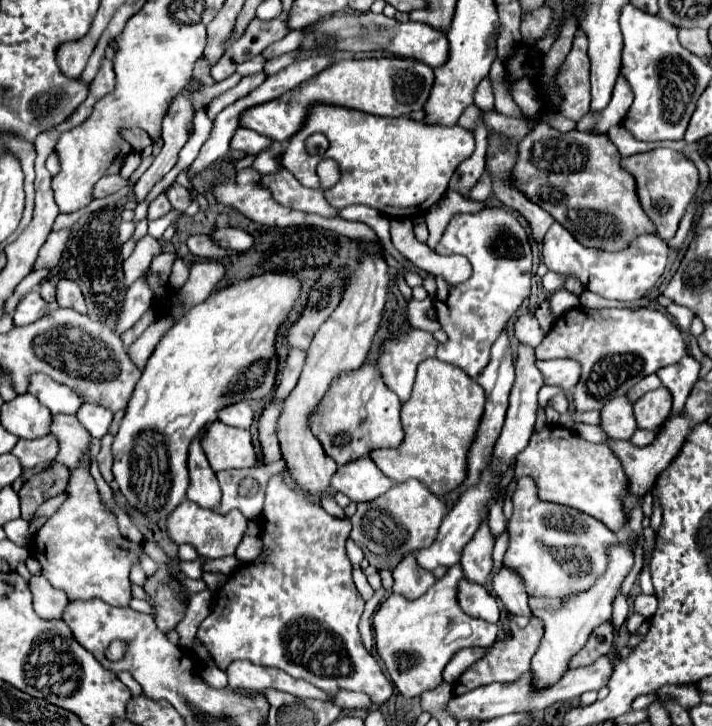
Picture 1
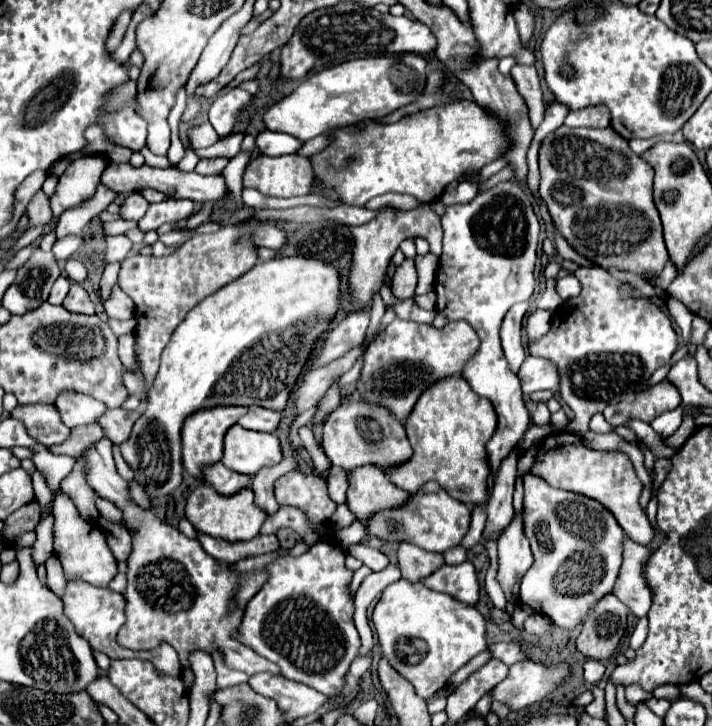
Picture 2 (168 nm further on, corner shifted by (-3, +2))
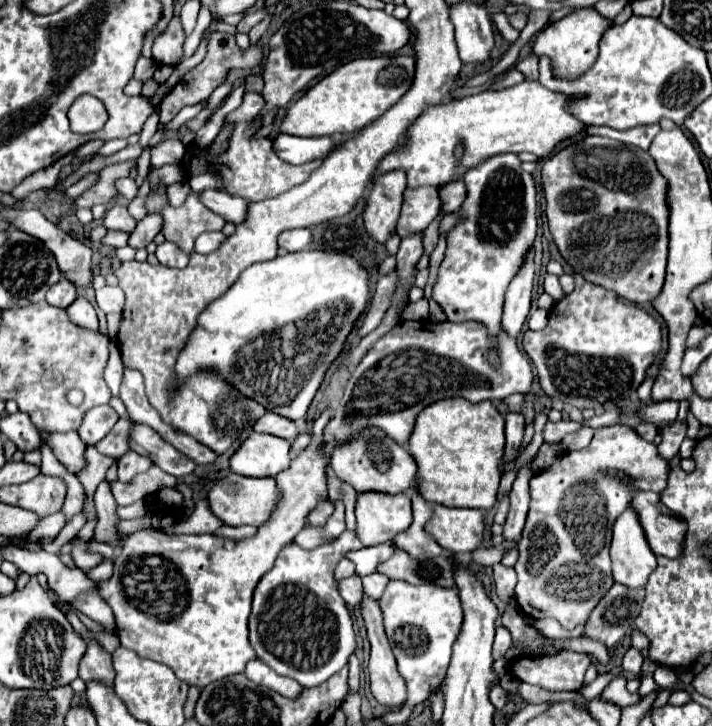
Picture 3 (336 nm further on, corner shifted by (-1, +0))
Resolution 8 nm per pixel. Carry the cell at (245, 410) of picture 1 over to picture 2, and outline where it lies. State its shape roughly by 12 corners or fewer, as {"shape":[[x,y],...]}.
{"shape":[[251,406],[237,424],[247,430],[273,432],[279,412]]}

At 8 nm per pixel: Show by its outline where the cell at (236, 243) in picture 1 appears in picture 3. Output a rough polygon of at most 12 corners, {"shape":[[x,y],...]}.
{"shape":[[309,228],[287,230],[281,246],[289,252],[309,248],[313,234]]}

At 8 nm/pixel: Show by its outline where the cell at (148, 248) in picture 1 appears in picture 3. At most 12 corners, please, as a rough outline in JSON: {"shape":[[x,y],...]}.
{"shape":[[107,230],[101,244],[119,248],[127,244],[129,234]]}

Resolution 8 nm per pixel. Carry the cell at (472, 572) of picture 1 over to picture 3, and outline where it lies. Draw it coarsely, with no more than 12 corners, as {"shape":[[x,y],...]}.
{"shape":[[521,412],[505,414],[505,462],[517,454],[523,440]]}

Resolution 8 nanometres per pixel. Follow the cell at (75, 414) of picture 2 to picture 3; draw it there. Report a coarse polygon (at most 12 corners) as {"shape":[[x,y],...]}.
{"shape":[[109,404],[85,414],[77,432],[93,446],[111,432],[117,412]]}

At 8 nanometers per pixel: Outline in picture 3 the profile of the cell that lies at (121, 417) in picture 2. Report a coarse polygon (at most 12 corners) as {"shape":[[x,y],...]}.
{"shape":[[133,426],[133,450],[175,478],[195,470],[191,458],[149,426]]}

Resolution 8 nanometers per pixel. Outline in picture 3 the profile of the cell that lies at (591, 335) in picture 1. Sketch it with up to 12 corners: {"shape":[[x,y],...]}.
{"shape":[[575,274],[521,344],[579,410],[631,396],[661,350],[645,310]]}

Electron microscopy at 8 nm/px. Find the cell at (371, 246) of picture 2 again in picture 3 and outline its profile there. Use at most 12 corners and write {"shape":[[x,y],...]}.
{"shape":[[381,174],[369,190],[363,220],[385,244],[395,230],[407,174]]}

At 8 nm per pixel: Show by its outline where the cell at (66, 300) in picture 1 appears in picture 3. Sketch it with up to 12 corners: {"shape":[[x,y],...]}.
{"shape":[[79,296],[69,308],[69,320],[87,330],[97,330],[95,308]]}

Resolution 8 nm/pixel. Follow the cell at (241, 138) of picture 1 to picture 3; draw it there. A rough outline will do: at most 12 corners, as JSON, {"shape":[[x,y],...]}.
{"shape":[[275,138],[277,156],[289,164],[323,160],[333,138]]}

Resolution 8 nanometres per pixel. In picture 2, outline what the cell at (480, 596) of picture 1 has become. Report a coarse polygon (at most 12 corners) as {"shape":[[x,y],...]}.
{"shape":[[471,562],[443,564],[425,586],[469,606],[479,602]]}

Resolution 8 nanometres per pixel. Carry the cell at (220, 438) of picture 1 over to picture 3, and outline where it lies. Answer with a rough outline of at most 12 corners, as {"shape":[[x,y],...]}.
{"shape":[[253,432],[231,456],[241,476],[277,476],[291,444]]}

